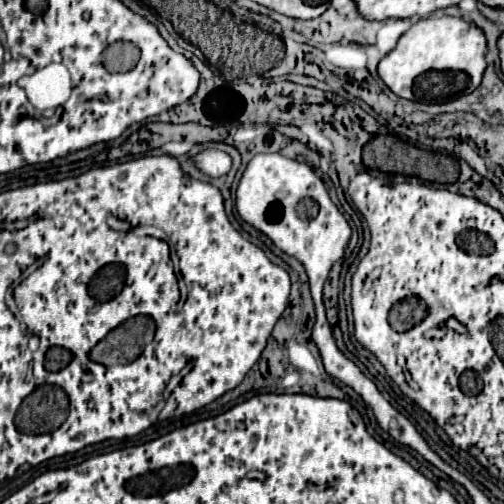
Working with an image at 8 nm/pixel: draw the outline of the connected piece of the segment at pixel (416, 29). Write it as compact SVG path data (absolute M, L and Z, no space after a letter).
M429 16L415 22L397 42L397 46L379 62L381 80L399 98L435 104L471 94L479 84L485 62L485 36L475 26L455 16Z

